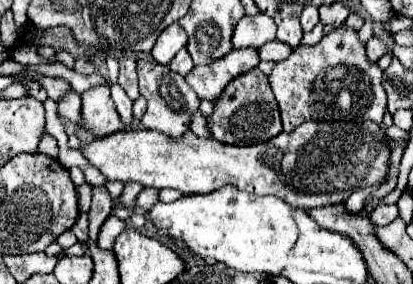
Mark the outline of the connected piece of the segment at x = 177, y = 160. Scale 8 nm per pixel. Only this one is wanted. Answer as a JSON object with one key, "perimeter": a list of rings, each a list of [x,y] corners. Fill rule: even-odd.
{"perimeter":[[[304,123],[302,127],[296,127],[290,135],[282,133],[270,143],[260,145],[226,145],[216,139],[200,139],[194,133],[186,135],[186,139],[180,139],[178,143],[170,143],[166,135],[158,135],[158,131],[140,129],[140,131],[116,131],[108,137],[98,137],[88,145],[82,145],[76,135],[70,135],[68,139],[70,149],[78,149],[92,167],[98,167],[98,171],[108,181],[136,181],[144,187],[154,189],[178,189],[184,195],[194,193],[210,193],[222,185],[236,185],[242,191],[250,191],[254,195],[274,195],[290,207],[296,209],[314,209],[322,205],[334,205],[344,203],[356,189],[364,189],[368,185],[378,183],[382,179],[382,171],[386,171],[386,159],[388,159],[388,139],[384,137],[380,125],[376,123]]]}

